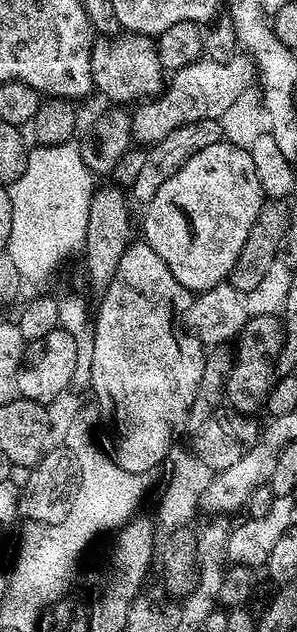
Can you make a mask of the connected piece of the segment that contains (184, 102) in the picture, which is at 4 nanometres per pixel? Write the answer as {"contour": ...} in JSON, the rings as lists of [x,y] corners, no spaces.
{"contour":[[[201,57],[196,62],[171,72],[162,93],[156,98],[141,102],[135,108],[137,111],[131,112],[132,143],[155,148],[163,139],[170,139],[182,125],[203,119],[219,120],[223,111],[234,104],[238,95],[254,83],[254,67],[247,58],[241,57],[236,67],[230,69],[220,63],[223,62],[212,57]]]}

